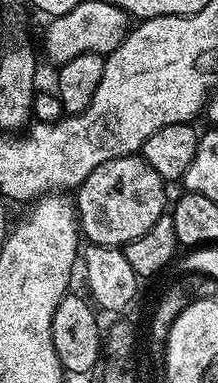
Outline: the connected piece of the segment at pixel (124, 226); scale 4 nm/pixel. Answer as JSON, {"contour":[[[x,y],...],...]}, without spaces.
{"contour":[[[139,153],[97,165],[77,189],[77,218],[82,238],[88,244],[126,247],[129,241],[141,237],[141,233],[149,233],[153,221],[168,210],[167,187],[157,169],[150,167]]]}

